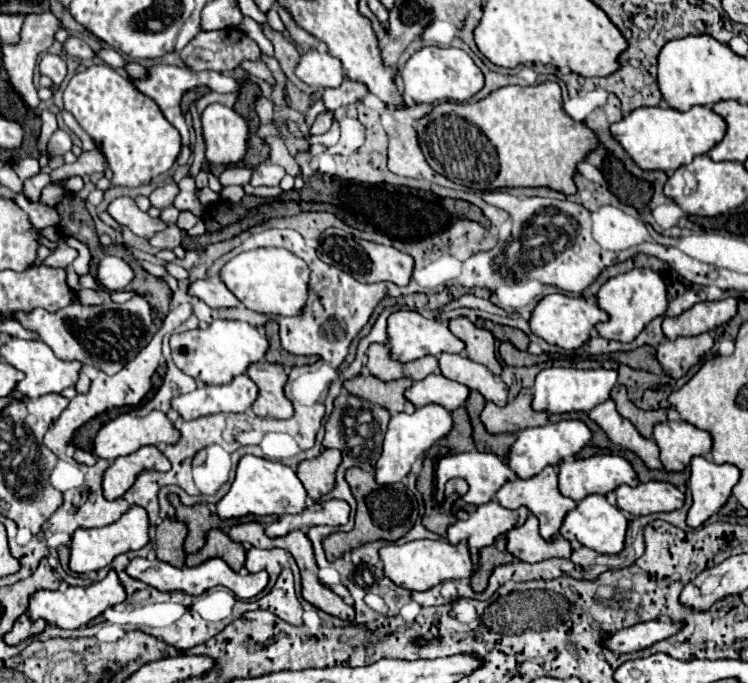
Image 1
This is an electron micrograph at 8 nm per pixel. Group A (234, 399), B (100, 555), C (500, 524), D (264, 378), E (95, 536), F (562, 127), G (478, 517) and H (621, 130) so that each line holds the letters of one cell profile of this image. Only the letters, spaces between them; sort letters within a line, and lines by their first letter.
A
B E
C G
D
F
H

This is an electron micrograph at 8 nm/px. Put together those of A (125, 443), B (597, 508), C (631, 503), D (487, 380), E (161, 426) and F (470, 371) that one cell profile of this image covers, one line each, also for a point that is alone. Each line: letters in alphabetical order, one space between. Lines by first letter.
A E
B
C
D F

